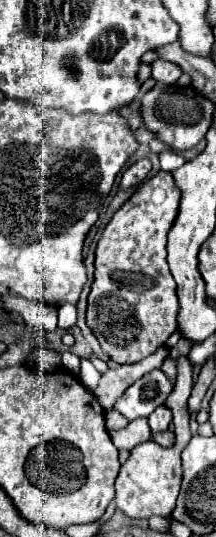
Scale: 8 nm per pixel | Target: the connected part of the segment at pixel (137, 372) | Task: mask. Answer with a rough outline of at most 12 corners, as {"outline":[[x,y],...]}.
{"outline":[[161,346],[141,362],[111,366],[93,394],[111,410],[125,388],[159,368],[169,356]]}

